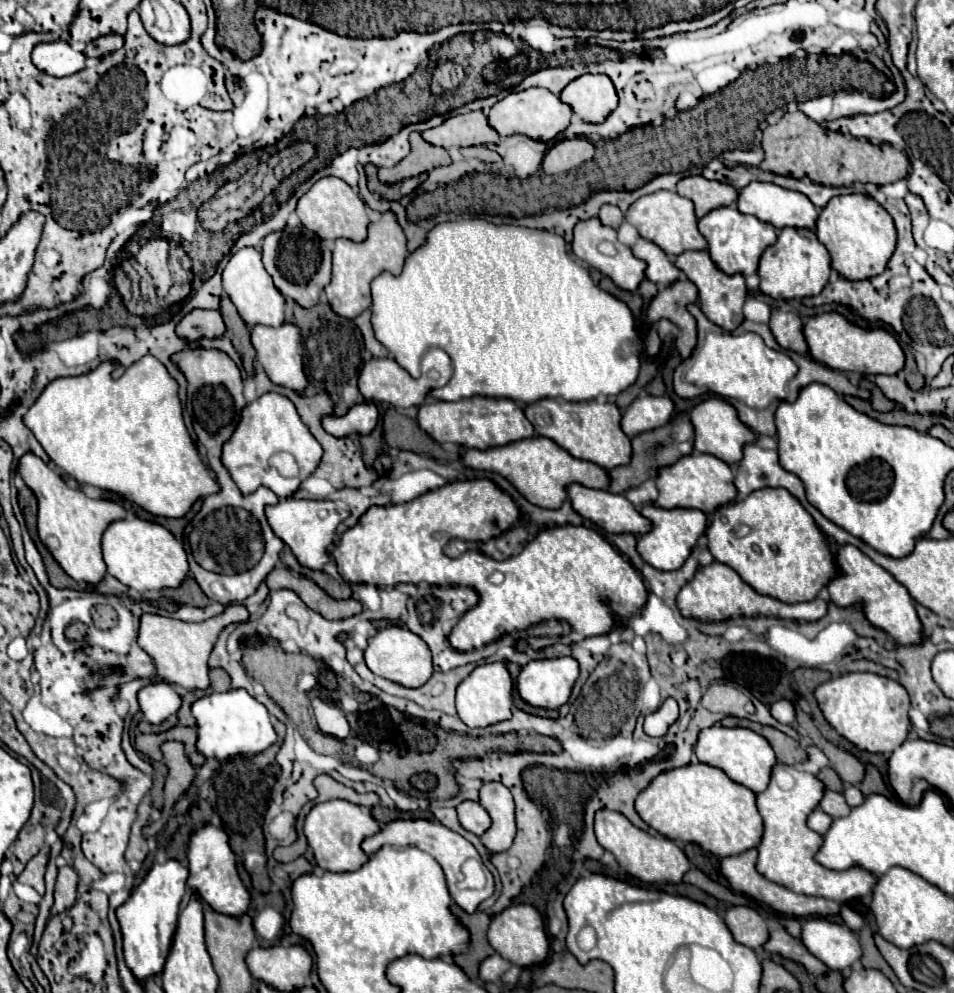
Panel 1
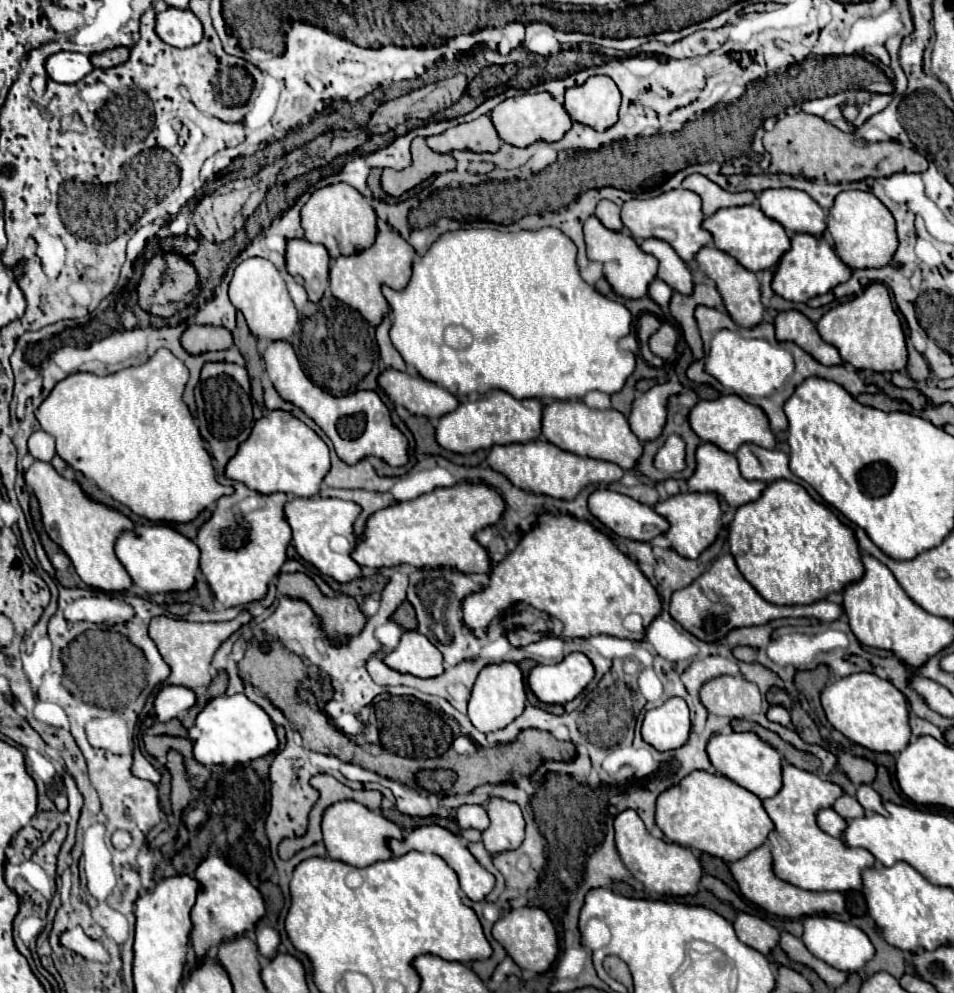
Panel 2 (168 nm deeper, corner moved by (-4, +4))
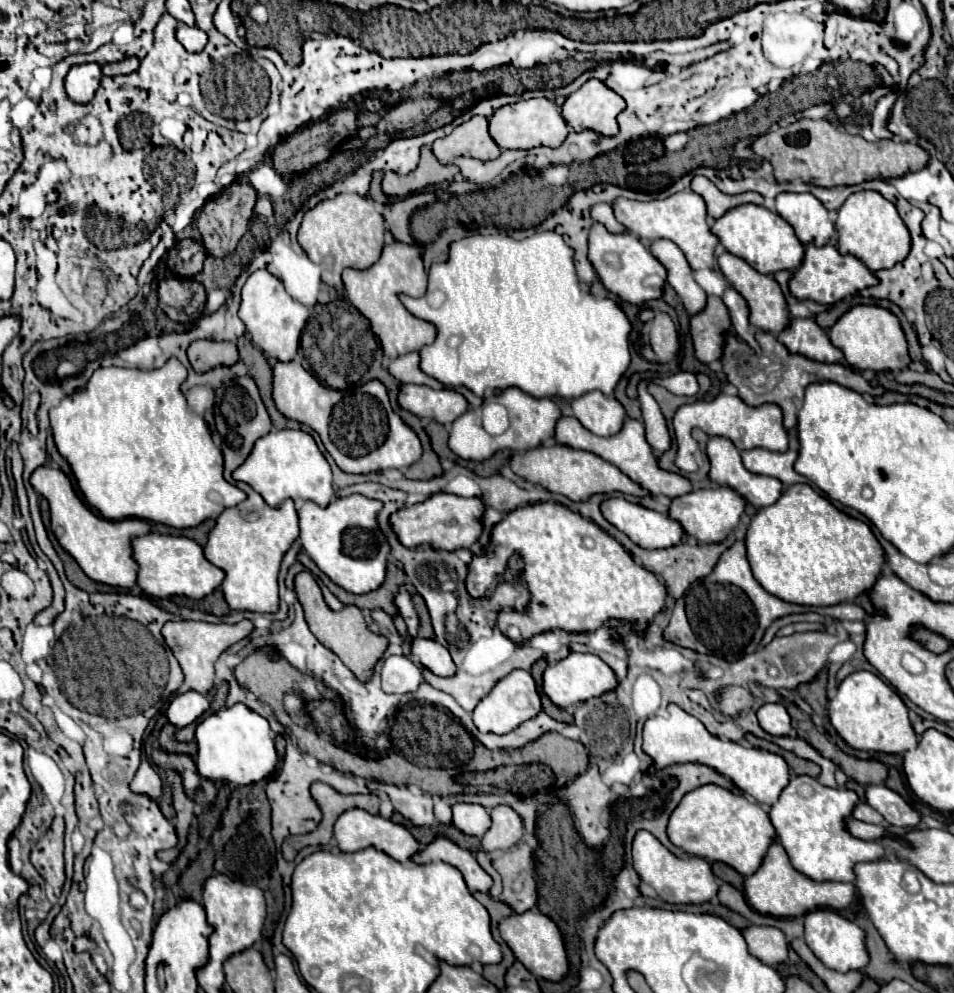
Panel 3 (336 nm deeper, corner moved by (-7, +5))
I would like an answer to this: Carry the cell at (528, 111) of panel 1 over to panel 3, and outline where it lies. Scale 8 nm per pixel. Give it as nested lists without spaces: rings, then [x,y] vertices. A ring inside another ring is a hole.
[[[533,98],[499,108],[489,120],[489,134],[499,148],[511,148],[511,150],[529,150],[537,146],[559,148],[569,134],[569,126],[551,100]]]

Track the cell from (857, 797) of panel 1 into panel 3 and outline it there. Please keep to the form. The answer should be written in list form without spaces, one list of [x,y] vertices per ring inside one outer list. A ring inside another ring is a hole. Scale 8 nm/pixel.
[[[871,784],[867,788],[867,804],[895,828],[915,828],[921,822],[919,812],[885,784]]]

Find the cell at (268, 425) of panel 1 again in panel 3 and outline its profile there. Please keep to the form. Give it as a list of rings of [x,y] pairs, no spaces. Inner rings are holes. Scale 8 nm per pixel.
[[[271,430],[255,442],[251,456],[233,472],[235,480],[249,484],[259,492],[271,508],[279,508],[283,500],[311,500],[321,508],[335,500],[333,474],[315,440],[301,430]]]

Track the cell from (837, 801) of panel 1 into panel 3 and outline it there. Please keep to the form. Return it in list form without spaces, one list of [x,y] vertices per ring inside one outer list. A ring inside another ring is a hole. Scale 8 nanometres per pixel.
[[[857,804],[857,808],[853,810],[853,818],[861,820],[861,822],[869,822],[869,824],[883,824],[883,816],[873,810],[869,804]]]

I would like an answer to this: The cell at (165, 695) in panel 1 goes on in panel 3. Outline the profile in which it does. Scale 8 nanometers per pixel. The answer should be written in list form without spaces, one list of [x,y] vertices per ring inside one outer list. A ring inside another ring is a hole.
[[[189,690],[171,700],[167,708],[167,718],[175,728],[185,728],[193,724],[207,708],[209,708],[209,700],[203,694]]]

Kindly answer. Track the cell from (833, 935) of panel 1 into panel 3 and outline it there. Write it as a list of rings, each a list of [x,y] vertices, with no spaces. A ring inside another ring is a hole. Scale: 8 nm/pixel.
[[[813,910],[805,914],[805,942],[831,970],[863,970],[863,964],[867,964],[867,952],[863,952],[863,930],[833,910]]]

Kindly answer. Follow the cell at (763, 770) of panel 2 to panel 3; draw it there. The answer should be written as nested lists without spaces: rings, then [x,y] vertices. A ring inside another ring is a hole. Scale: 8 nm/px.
[[[669,704],[663,712],[649,718],[643,728],[643,752],[653,760],[649,766],[649,774],[663,770],[673,764],[705,764],[719,772],[721,776],[731,778],[731,782],[741,788],[745,794],[753,796],[763,806],[773,806],[781,794],[781,790],[789,784],[789,768],[781,756],[759,748],[743,748],[737,742],[717,738],[705,730],[705,726],[683,712],[679,706]]]

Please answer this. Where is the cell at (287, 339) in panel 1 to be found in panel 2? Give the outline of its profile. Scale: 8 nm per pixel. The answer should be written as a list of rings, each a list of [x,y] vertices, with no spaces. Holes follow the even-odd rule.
[[[270,341],[266,351],[262,353],[266,371],[270,381],[274,383],[276,391],[290,403],[298,405],[308,417],[312,417],[322,431],[332,439],[336,453],[342,461],[350,465],[360,461],[360,457],[380,457],[392,467],[404,465],[408,461],[408,441],[406,437],[392,425],[388,407],[380,401],[374,391],[360,391],[352,393],[352,397],[332,397],[324,393],[324,389],[316,387],[300,367],[294,347],[288,341]]]

